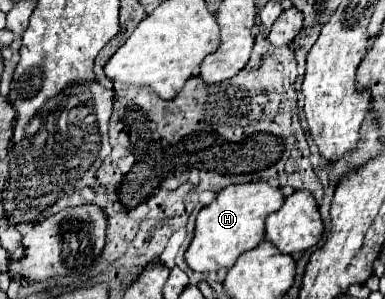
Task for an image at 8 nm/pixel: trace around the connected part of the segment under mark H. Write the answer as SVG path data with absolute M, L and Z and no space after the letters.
M265 181L229 185L217 193L213 203L197 213L193 239L185 251L185 261L195 273L213 273L231 269L241 253L255 249L265 239L265 217L283 205L283 195L277 187Z

